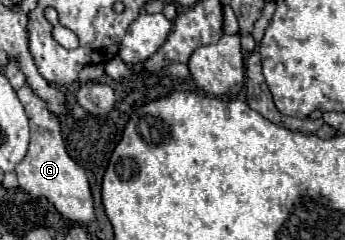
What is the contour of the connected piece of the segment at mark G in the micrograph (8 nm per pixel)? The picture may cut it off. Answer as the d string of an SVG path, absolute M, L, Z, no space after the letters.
M24 85L18 89L18 99L24 105L26 115L30 115L30 147L22 163L16 167L18 185L30 193L32 197L46 197L60 215L64 215L70 221L78 223L90 223L94 221L94 201L90 193L90 185L86 179L84 169L70 159L70 155L64 149L64 139L60 131L60 119L56 113L52 113L30 85Z

